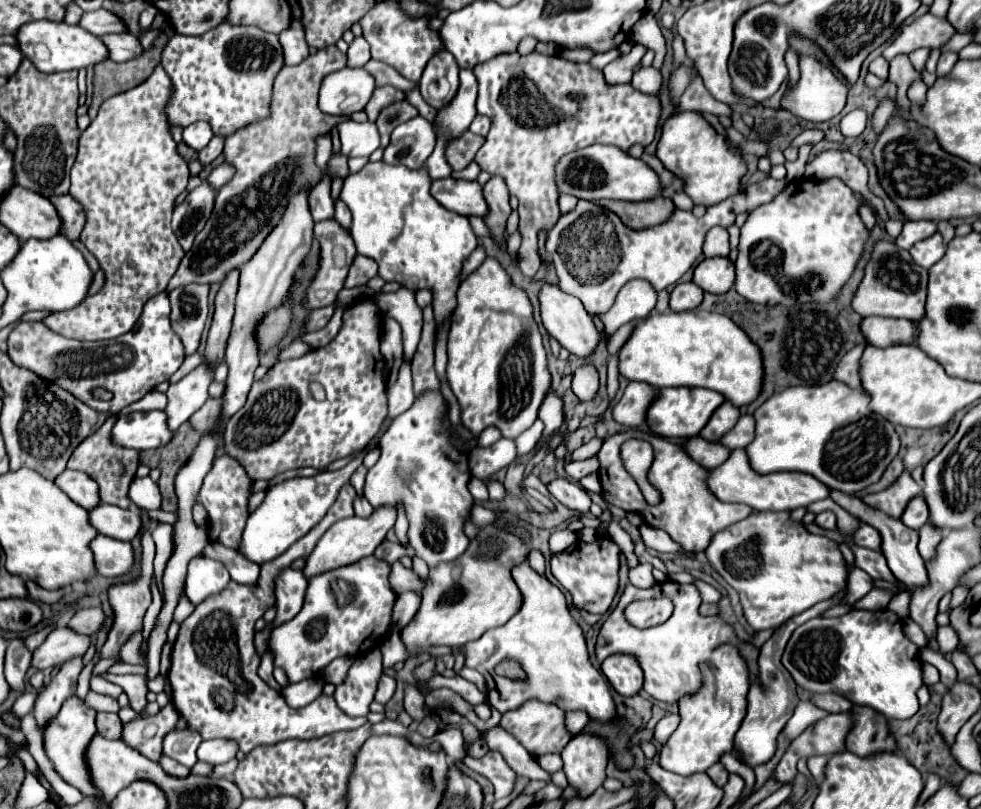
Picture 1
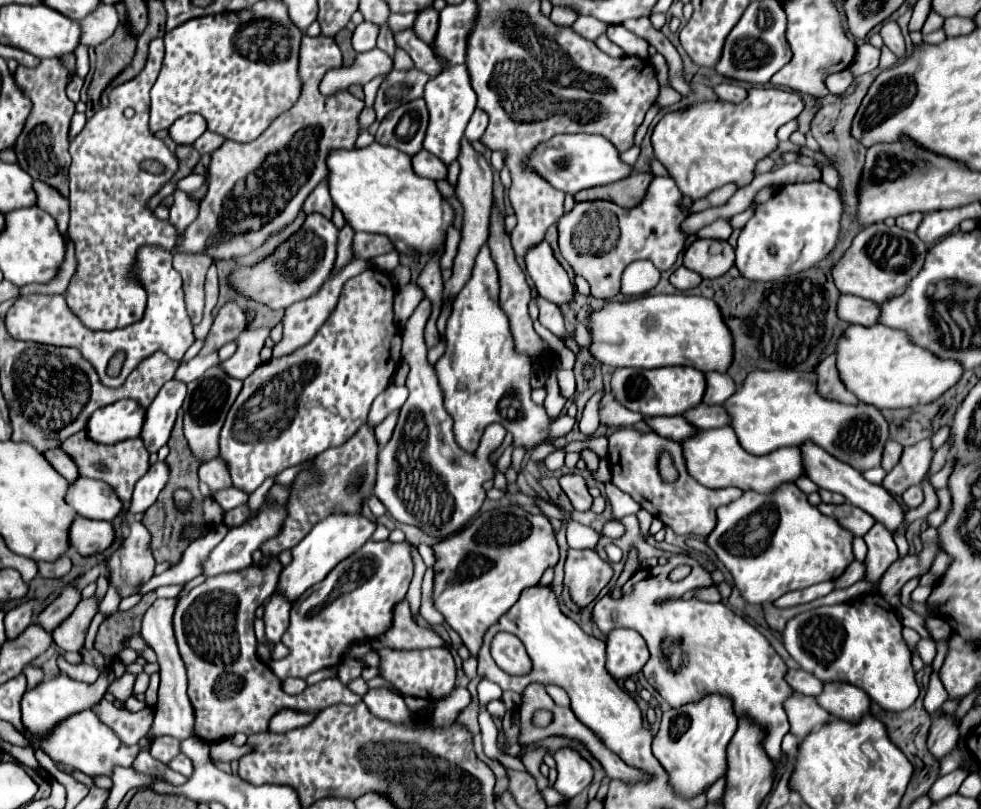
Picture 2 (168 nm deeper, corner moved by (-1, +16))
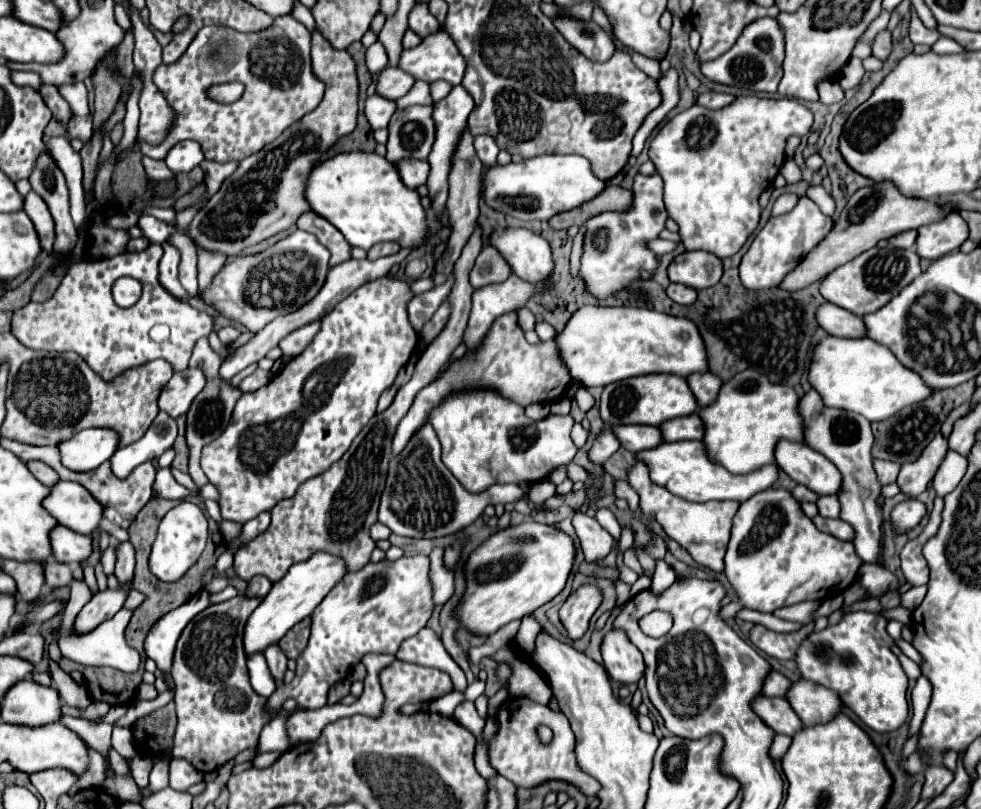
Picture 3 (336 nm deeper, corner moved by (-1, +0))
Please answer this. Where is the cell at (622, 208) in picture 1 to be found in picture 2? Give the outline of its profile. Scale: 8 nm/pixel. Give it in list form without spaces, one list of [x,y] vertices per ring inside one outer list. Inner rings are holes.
[[[631,172],[625,180],[613,182],[613,184],[605,184],[605,186],[597,186],[597,188],[587,188],[577,192],[573,198],[575,202],[585,202],[585,200],[609,200],[615,202],[617,206],[623,208],[633,208],[637,206],[645,192],[647,192],[647,184],[651,182],[651,174],[641,174],[641,172]]]

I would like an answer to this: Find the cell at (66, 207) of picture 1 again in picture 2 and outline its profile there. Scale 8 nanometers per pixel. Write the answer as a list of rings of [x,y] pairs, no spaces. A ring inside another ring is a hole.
[[[41,180],[33,182],[33,190],[37,194],[37,206],[41,210],[49,212],[55,218],[59,232],[65,234],[67,232],[67,224],[69,224],[69,204],[67,204],[67,200],[55,188],[49,188]]]

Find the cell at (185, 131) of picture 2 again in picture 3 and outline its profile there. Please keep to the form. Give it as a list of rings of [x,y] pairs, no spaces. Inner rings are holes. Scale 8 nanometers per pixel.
[[[183,140],[181,144],[175,144],[165,158],[165,162],[173,170],[173,174],[189,172],[191,168],[199,166],[201,160],[203,160],[203,152],[195,140]]]

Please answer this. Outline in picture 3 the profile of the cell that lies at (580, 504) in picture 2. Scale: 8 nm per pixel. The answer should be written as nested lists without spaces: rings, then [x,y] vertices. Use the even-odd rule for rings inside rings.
[[[575,512],[573,526],[575,526],[575,532],[581,540],[585,560],[597,562],[597,560],[601,560],[603,556],[609,554],[609,550],[613,546],[613,538],[609,536],[607,530],[603,530],[599,526],[599,522],[595,518],[587,516],[585,512]]]

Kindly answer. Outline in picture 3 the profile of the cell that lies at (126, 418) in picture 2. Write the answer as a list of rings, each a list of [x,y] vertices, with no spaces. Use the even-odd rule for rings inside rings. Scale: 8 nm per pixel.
[[[93,428],[81,430],[71,440],[61,442],[63,466],[75,472],[87,472],[109,460],[119,448],[119,436],[113,428]]]

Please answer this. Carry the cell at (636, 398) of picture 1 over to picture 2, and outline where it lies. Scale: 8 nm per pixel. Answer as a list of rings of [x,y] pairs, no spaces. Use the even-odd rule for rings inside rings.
[[[605,392],[605,396],[599,402],[599,418],[601,418],[601,424],[607,428],[629,428],[639,420],[643,420],[641,414],[629,412],[625,406],[617,404],[611,392]]]

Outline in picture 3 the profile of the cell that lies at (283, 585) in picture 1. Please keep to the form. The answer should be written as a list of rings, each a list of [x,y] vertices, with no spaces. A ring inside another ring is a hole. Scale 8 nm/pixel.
[[[271,644],[271,646],[265,650],[265,658],[267,658],[267,664],[269,664],[271,676],[273,676],[275,680],[281,680],[281,678],[283,678],[283,672],[287,670],[287,656],[281,652],[279,644]]]

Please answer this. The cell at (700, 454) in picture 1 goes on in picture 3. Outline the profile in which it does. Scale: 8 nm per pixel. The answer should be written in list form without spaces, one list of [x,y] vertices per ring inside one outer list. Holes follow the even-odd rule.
[[[617,426],[613,428],[621,446],[631,450],[631,452],[641,452],[641,450],[651,450],[657,448],[663,442],[661,430],[659,428],[649,428],[649,426]]]

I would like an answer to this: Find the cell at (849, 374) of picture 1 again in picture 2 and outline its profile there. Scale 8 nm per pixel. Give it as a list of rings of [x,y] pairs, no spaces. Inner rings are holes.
[[[835,354],[827,356],[823,362],[817,364],[815,368],[817,374],[817,392],[819,396],[827,398],[827,400],[835,400],[835,402],[843,402],[843,404],[851,404],[855,406],[859,400],[847,390],[843,388],[839,376],[837,376],[837,368],[835,368]]]

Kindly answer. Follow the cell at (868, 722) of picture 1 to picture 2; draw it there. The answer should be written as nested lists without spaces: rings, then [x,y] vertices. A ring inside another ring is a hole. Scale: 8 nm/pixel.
[[[823,682],[823,690],[815,696],[817,704],[827,710],[831,716],[847,722],[857,722],[863,714],[869,712],[869,698],[861,688],[849,682]]]

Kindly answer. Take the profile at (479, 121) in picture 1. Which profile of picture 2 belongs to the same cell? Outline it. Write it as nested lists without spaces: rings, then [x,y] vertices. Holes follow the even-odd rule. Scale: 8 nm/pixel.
[[[477,108],[477,110],[473,112],[467,128],[465,128],[465,140],[471,142],[471,144],[477,142],[477,140],[481,140],[483,132],[485,132],[485,128],[487,128],[487,122],[489,122],[489,118],[485,116],[485,112]]]

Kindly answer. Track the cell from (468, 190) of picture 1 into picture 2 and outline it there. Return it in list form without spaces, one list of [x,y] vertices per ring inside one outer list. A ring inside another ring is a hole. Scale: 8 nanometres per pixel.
[[[421,150],[415,156],[411,156],[411,166],[423,178],[431,178],[431,180],[447,178],[447,168],[441,164],[441,160],[437,160],[437,156],[433,156],[427,150]]]

